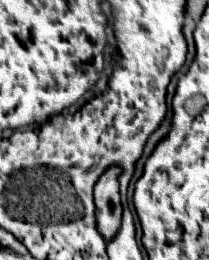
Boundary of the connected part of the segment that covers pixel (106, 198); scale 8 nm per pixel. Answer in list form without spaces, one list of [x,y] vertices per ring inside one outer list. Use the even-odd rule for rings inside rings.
[[[110,168],[94,186],[94,204],[96,204],[96,228],[110,242],[120,230],[122,222],[122,204],[118,194],[118,168]]]

